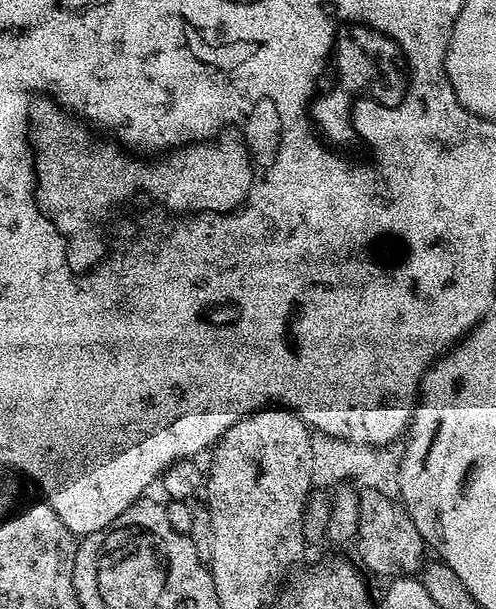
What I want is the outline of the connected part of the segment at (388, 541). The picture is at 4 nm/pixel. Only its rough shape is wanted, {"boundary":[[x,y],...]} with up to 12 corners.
{"boundary":[[378,494],[362,499],[362,563],[414,576],[428,547]]}

